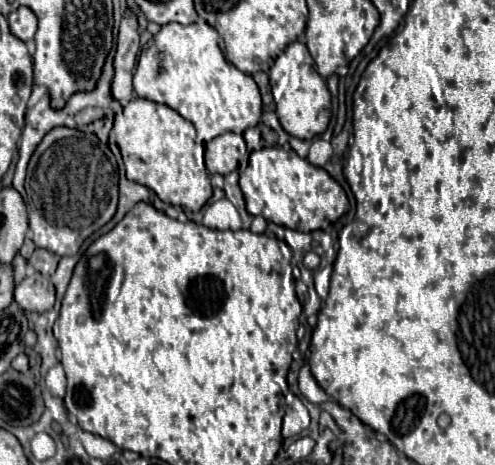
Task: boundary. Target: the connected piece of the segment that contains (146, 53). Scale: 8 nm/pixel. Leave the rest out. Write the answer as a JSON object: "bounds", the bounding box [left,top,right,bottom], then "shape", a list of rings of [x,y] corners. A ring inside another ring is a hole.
{"bounds":[133,18,261,142],"shape":[[[203,18],[187,26],[165,24],[141,48],[133,74],[137,96],[177,110],[193,122],[199,142],[209,142],[225,132],[243,134],[243,130],[257,126],[261,118],[261,94],[255,80],[225,60],[219,42],[217,30]]]}

